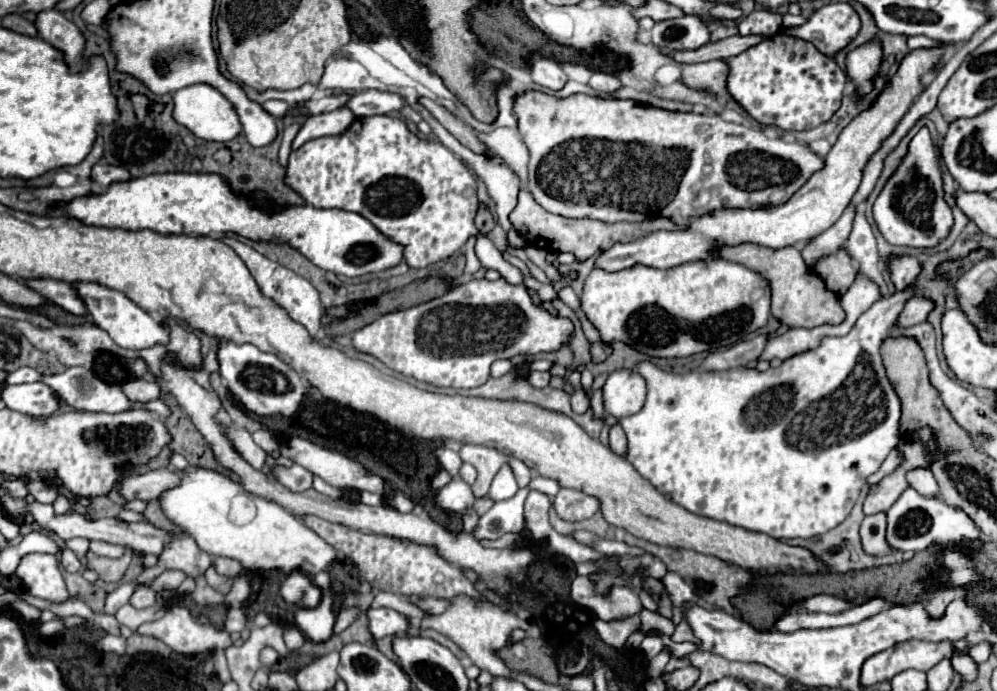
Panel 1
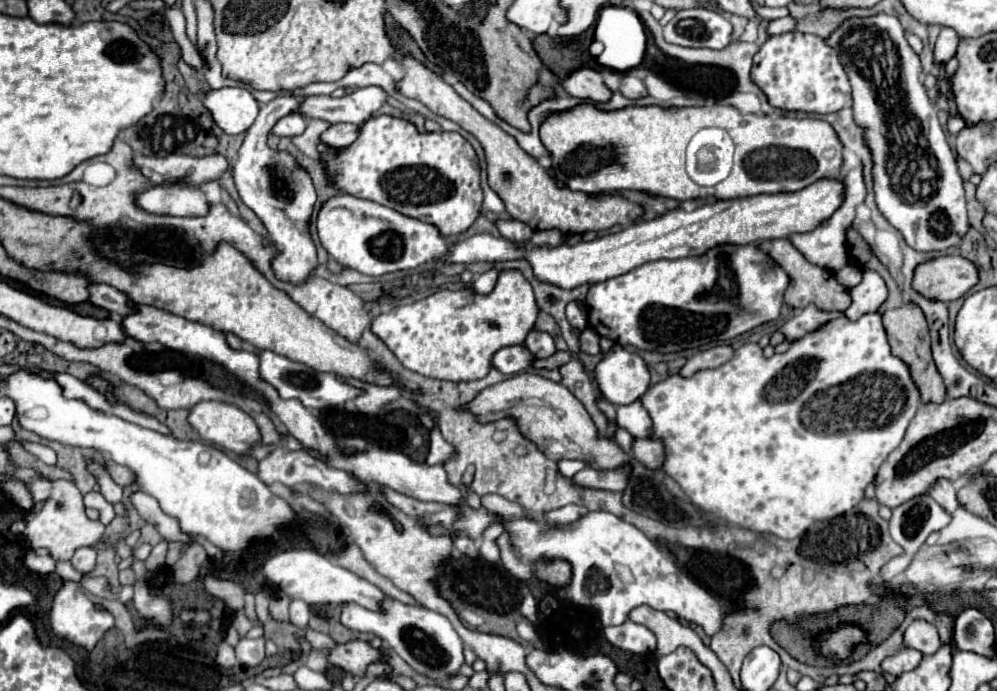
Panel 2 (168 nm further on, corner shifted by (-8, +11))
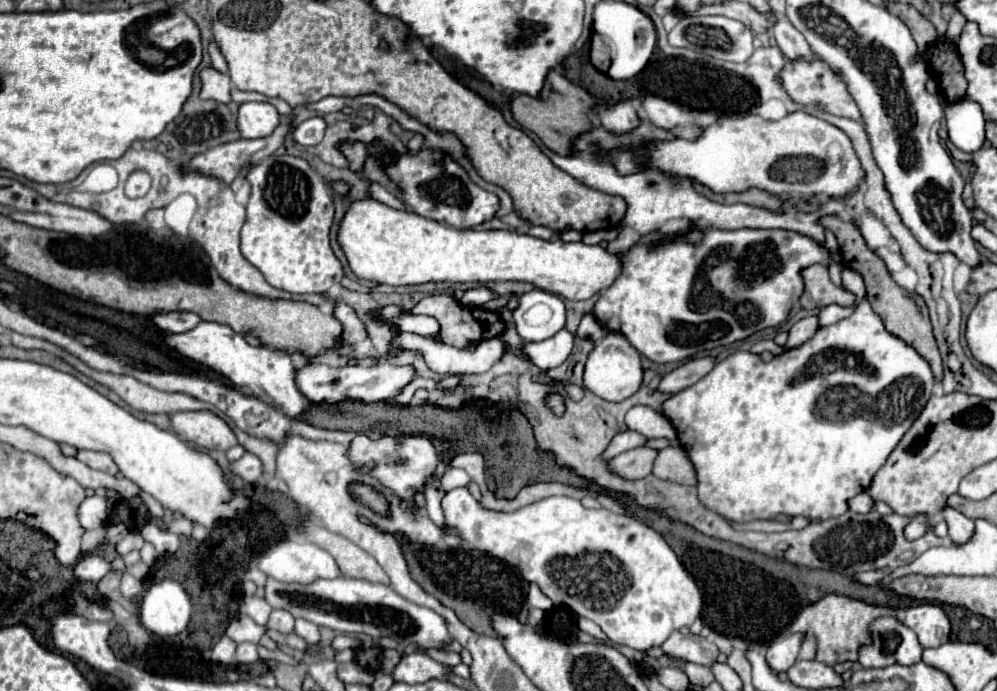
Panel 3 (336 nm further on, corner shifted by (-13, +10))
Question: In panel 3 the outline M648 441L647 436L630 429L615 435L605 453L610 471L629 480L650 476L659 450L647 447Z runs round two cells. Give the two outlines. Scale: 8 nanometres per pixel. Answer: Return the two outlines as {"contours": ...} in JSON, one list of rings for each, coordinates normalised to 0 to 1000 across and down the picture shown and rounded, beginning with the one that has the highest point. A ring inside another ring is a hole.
{"contours":[[[[629,621],[627,625],[621,625],[620,630],[617,630],[616,637],[613,637],[612,647],[609,647],[607,663],[615,664],[624,654],[647,645],[650,638],[652,635],[649,631],[636,622]]],[[[649,644],[635,648],[615,664],[610,664],[610,674],[612,682],[620,685],[620,689],[625,692],[644,693],[653,687],[660,654],[661,651],[649,647]]]]}

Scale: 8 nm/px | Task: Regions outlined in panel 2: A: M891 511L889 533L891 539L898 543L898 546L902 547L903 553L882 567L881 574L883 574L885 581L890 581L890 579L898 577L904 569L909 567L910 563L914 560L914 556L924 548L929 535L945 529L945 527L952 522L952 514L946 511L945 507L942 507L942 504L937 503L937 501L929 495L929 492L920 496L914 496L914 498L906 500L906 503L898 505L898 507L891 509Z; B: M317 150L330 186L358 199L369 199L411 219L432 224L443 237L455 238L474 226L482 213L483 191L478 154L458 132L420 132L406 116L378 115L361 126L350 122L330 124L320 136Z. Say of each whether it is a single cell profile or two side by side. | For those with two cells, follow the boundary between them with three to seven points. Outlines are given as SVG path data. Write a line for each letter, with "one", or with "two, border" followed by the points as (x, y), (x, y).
A: one
B: two, border (359, 126), (356, 138), (346, 146), (332, 147), (324, 142), (320, 142)

